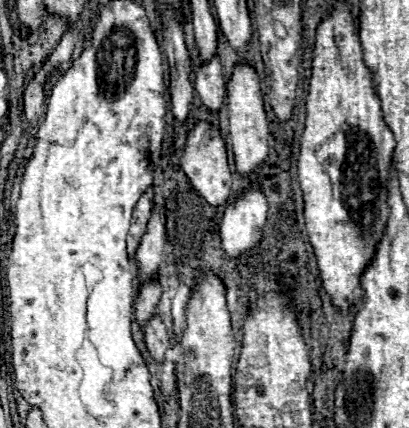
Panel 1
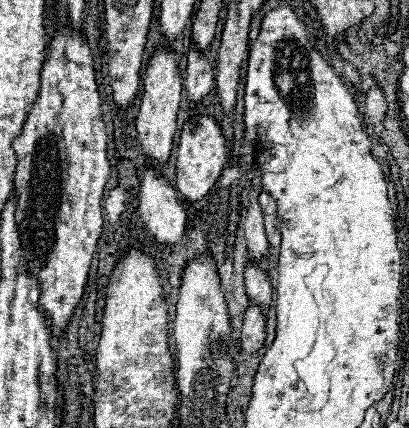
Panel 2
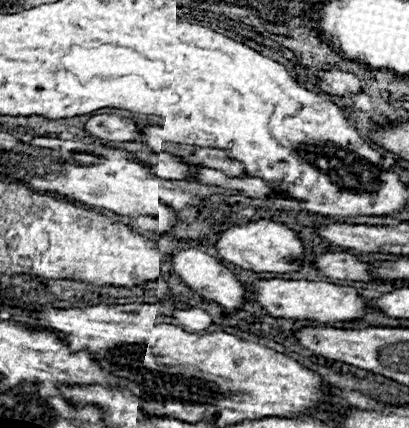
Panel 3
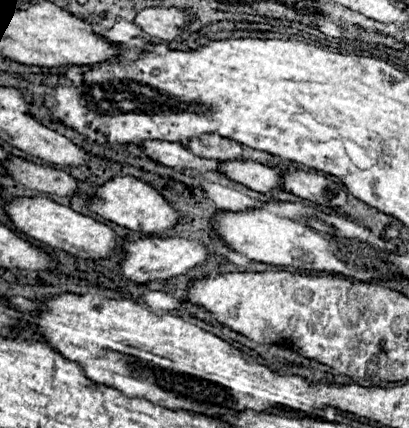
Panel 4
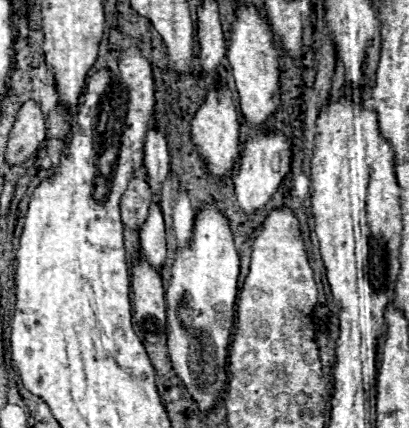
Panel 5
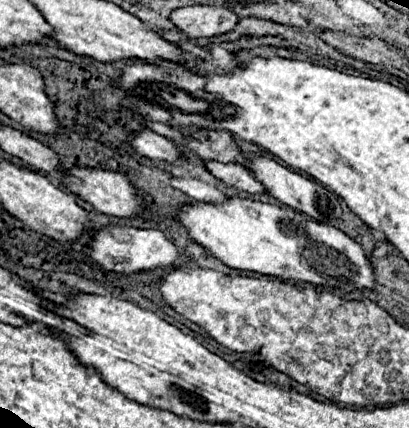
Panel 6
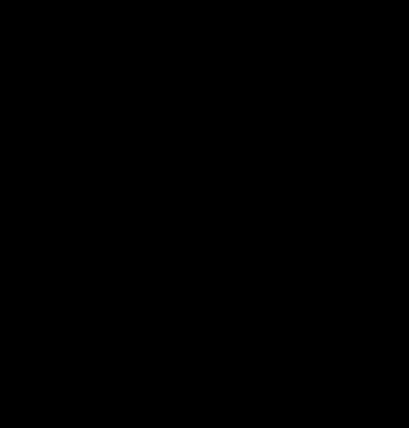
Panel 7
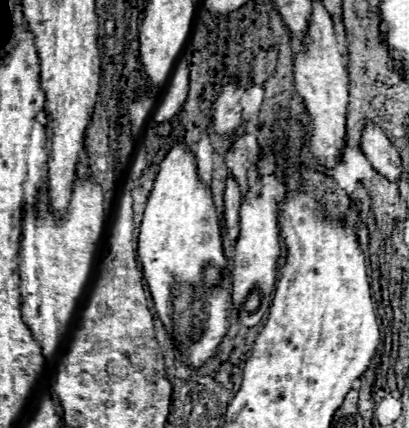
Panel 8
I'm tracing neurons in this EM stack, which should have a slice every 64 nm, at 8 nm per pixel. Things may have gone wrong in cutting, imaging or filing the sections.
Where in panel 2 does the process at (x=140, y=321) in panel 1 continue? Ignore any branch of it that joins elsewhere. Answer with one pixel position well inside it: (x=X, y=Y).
(x=259, y=287)

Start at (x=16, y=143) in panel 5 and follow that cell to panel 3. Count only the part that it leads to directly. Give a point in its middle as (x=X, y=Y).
(x=333, y=80)

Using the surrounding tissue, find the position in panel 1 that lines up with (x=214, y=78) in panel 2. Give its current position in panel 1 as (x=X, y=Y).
(x=194, y=78)

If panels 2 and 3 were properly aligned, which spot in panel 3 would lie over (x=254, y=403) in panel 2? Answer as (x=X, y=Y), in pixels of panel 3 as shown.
(x=34, y=110)

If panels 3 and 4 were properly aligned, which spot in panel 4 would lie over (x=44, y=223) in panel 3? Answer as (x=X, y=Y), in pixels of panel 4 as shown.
(x=337, y=308)

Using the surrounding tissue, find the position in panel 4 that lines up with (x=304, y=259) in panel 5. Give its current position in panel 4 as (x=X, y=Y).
(x=223, y=323)

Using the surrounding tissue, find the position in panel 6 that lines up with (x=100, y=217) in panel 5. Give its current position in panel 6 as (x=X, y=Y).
(x=246, y=119)

